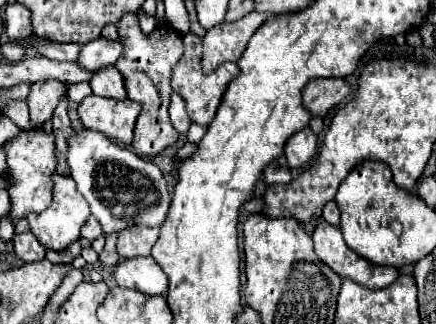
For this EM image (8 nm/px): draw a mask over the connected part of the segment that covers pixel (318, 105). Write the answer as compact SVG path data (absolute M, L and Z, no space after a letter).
M313 79L303 89L303 107L315 117L325 117L347 95L349 85L345 79Z

